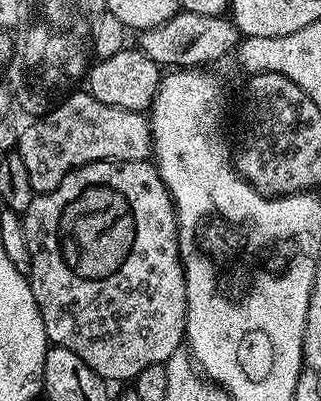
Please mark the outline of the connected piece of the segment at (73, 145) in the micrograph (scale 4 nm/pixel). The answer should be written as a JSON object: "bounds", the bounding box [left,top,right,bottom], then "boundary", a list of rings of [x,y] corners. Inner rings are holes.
{"bounds":[19,93,150,192],"boundary":[[[70,93],[56,105],[50,106],[40,119],[34,119],[33,124],[26,127],[19,136],[19,153],[23,157],[23,165],[27,165],[27,177],[31,177],[34,192],[55,190],[69,173],[88,163],[98,163],[101,159],[141,161],[150,154],[149,121],[142,112],[119,109],[115,105],[103,105],[103,101],[88,93],[77,94]]]}

